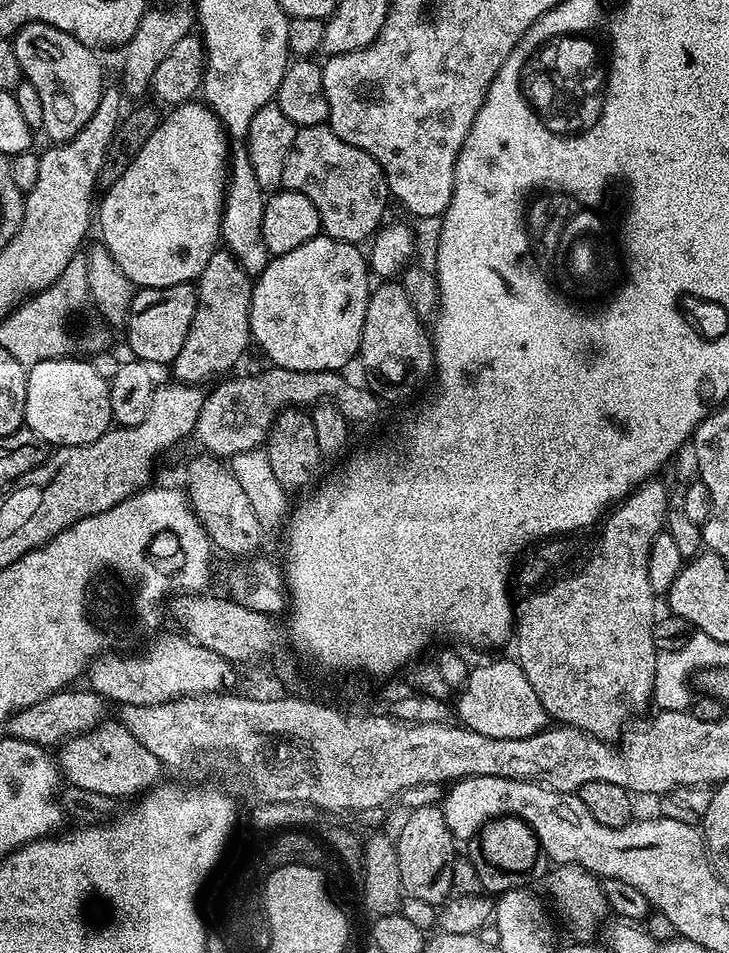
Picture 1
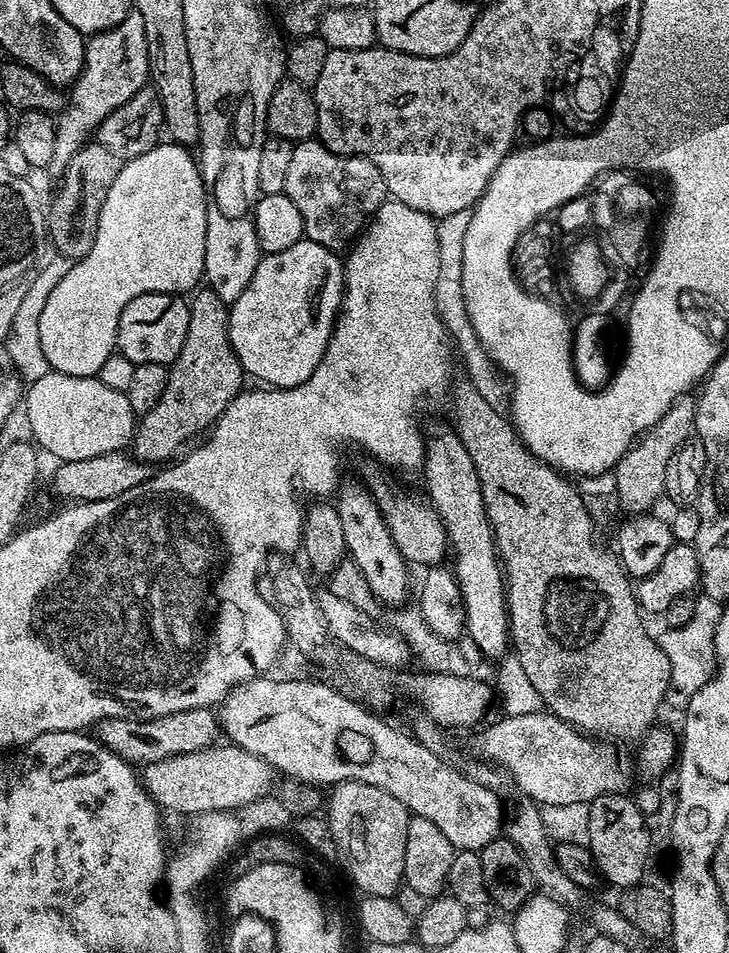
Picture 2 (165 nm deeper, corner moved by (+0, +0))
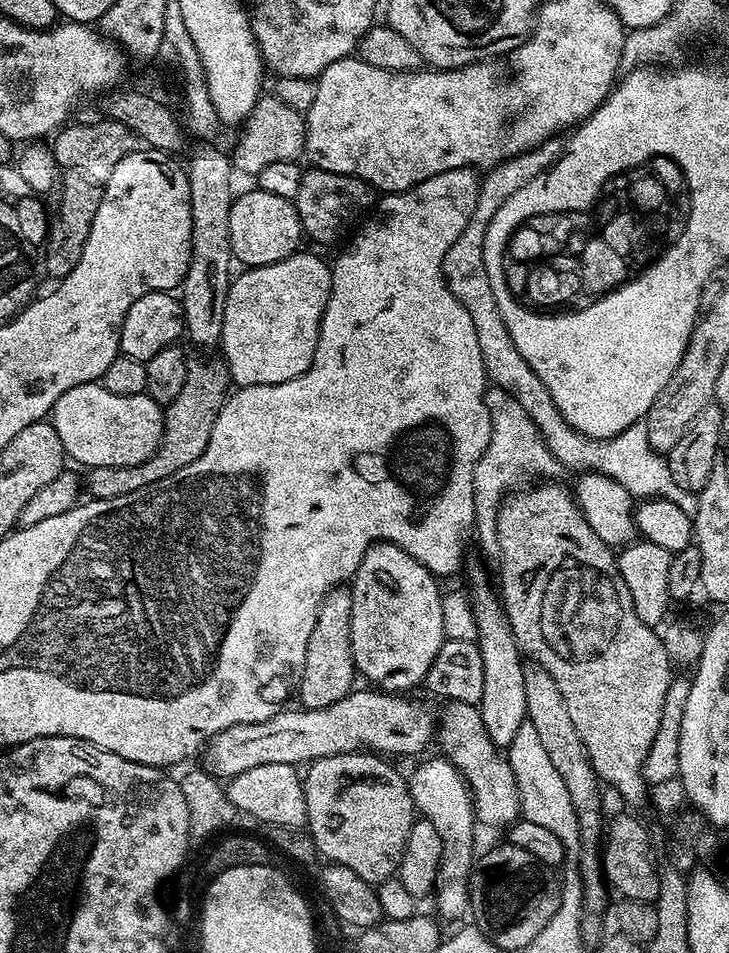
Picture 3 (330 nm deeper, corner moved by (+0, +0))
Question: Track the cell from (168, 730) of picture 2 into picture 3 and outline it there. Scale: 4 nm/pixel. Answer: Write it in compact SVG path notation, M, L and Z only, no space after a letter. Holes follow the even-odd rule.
M353 690L325 708L296 706L293 712L275 712L264 722L230 726L212 737L202 749L204 771L217 778L231 778L254 766L291 764L307 766L313 760L347 752L369 750L376 754L416 756L438 732L438 716L420 700L379 690Z

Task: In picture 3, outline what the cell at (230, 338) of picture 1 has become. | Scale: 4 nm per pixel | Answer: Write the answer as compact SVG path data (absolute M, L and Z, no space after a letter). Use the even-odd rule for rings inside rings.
M219 359L216 360L189 363L186 386L182 386L178 398L174 398L174 402L170 402L164 408L164 433L156 452L147 462L129 468L98 466L87 469L86 492L91 499L122 498L122 494L134 494L134 490L154 486L154 482L162 482L162 478L178 474L182 466L190 466L190 462L194 462L194 458L198 458L202 450L206 450L206 442L210 442L210 430L214 430L220 407L230 392L227 367Z

